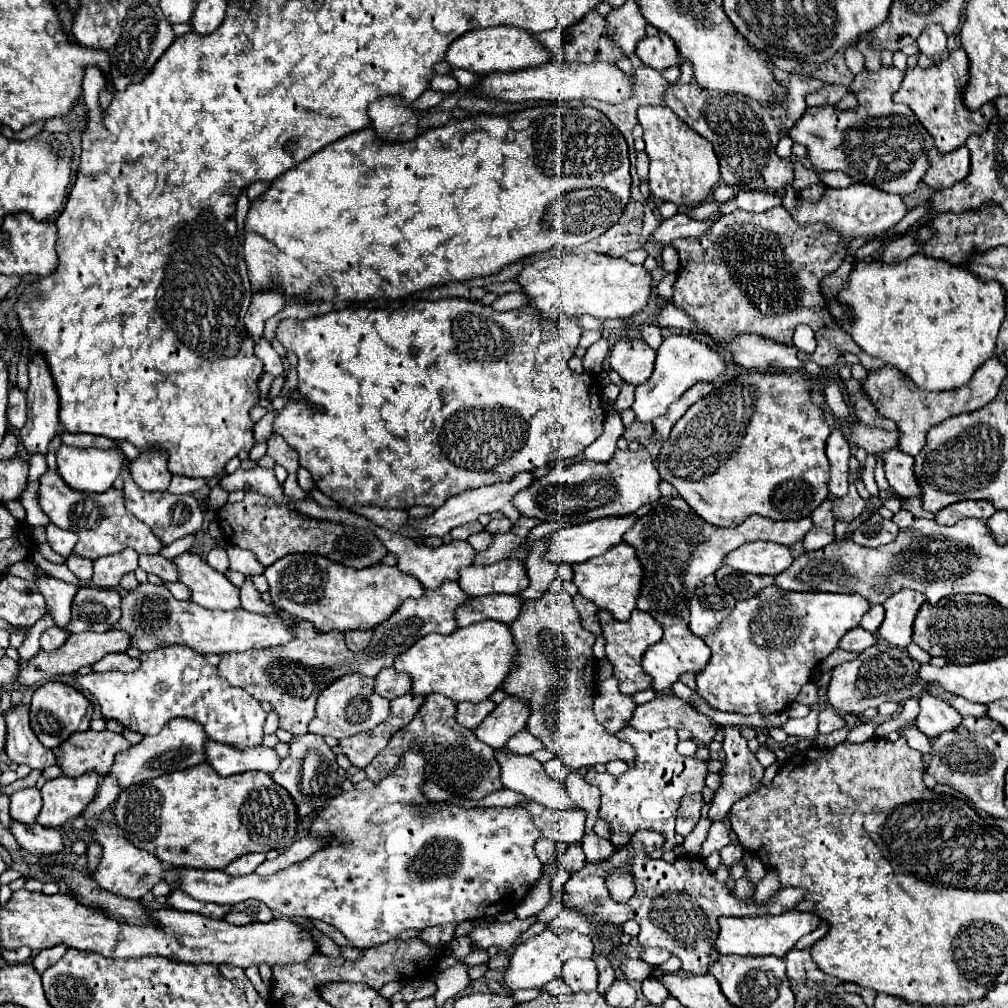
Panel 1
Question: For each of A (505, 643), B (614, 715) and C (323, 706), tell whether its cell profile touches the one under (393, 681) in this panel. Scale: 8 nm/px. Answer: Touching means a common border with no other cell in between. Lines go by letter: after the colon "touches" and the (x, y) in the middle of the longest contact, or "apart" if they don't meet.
A: touches (407, 674)
B: apart
C: touches (378, 693)

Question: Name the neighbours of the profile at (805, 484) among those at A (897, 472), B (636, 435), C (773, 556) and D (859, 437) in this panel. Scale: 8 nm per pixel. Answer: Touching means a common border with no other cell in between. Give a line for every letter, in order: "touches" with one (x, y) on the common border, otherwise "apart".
A: apart
B: touches (659, 452)
C: apart
D: apart

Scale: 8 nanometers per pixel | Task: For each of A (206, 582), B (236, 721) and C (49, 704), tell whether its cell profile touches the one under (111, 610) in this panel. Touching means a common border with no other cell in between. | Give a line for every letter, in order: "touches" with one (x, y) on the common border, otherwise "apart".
A: apart
B: apart
C: apart

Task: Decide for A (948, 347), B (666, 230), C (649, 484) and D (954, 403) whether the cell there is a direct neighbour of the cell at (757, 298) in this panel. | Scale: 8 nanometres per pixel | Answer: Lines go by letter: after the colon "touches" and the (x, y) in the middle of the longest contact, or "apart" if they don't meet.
A: touches (856, 343)
B: touches (692, 236)
C: apart
D: touches (877, 369)

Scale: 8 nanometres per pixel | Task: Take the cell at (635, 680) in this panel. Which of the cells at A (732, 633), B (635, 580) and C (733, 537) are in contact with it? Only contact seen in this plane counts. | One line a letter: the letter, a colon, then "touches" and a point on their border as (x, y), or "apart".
A: apart
B: touches (615, 617)
C: touches (652, 644)

